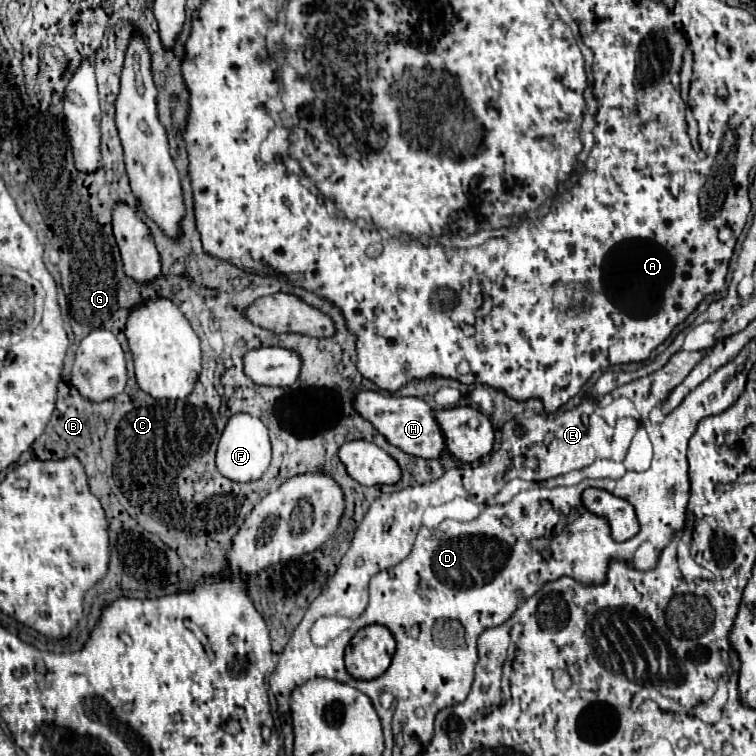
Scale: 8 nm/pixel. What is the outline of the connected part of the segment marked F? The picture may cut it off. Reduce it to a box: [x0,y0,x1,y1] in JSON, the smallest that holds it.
[216,414,272,482]

